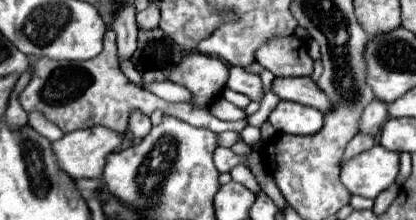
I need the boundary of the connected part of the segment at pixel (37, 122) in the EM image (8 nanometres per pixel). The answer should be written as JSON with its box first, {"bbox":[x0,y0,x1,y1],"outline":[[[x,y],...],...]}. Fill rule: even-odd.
{"bbox":[29,112,65,142],"outline":[[[29,112],[29,124],[41,134],[41,136],[45,136],[45,138],[49,138],[51,142],[55,142],[55,140],[61,140],[65,134],[57,128],[57,124],[53,124],[53,122],[49,122],[41,112]]]}

